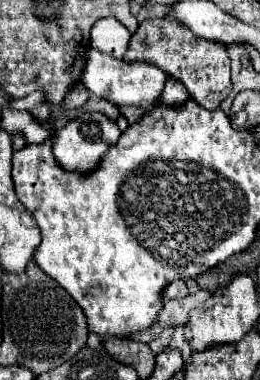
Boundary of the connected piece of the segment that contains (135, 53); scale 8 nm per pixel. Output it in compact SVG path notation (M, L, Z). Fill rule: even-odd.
M170 19L142 21L128 43L124 61L152 63L172 79L180 79L190 91L190 97L206 109L220 109L220 103L232 91L231 62L226 53L226 45L200 39L192 35L192 31L184 29L184 25L174 23Z

